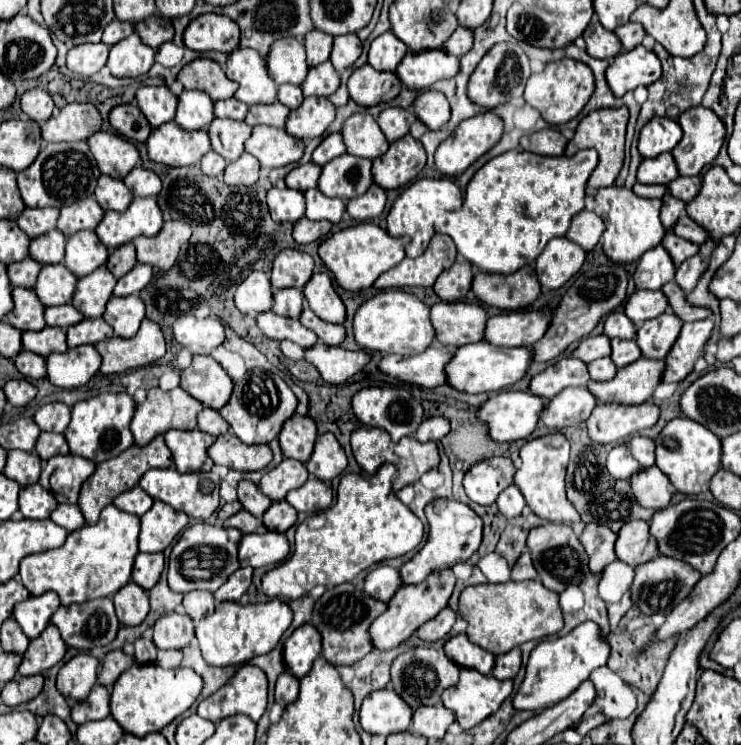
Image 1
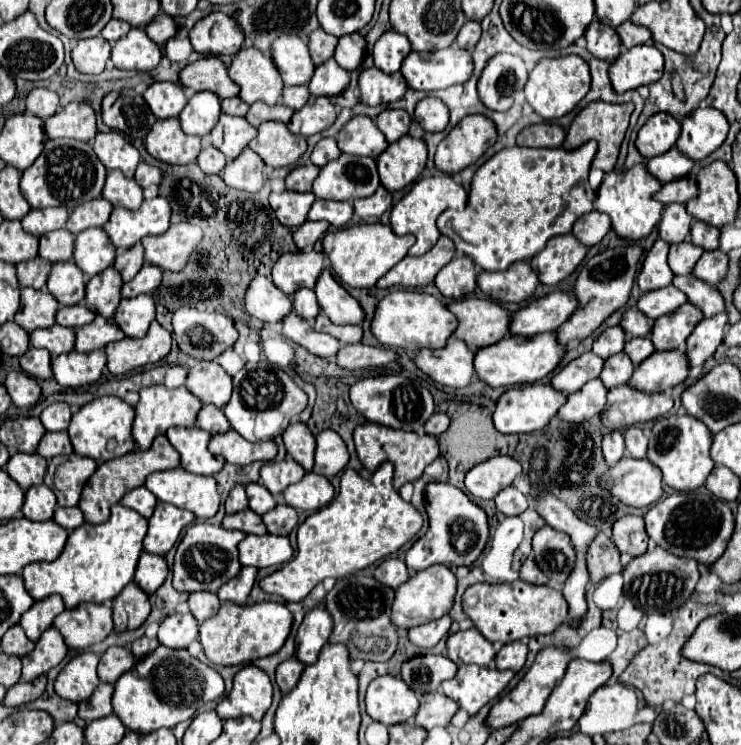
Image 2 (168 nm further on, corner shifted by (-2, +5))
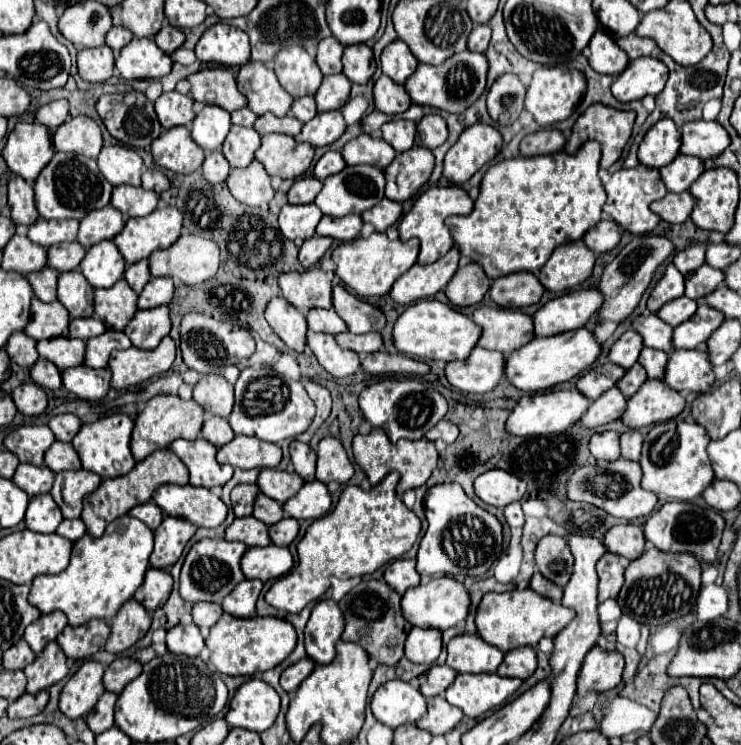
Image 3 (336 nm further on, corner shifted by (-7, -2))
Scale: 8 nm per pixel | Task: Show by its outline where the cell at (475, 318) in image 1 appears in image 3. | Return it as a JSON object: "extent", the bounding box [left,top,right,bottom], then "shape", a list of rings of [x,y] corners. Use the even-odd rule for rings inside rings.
{"extent":[473,307,533,353],"shape":[[[479,307],[473,313],[473,321],[483,327],[479,347],[513,353],[527,345],[533,337],[533,319],[515,309],[501,307]]]}

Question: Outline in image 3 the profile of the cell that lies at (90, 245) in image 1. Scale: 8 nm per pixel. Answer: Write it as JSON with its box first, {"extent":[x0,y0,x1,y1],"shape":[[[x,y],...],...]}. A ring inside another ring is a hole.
{"extent":[81,241,125,289],"shape":[[[113,241],[97,243],[97,247],[87,249],[85,259],[81,261],[81,273],[85,279],[97,289],[109,289],[119,279],[123,279],[125,259],[121,257],[117,245]]]}

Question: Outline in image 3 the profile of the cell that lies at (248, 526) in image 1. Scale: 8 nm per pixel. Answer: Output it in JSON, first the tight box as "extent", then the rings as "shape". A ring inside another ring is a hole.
{"extent":[225,517,271,547],"shape":[[[241,517],[235,519],[227,531],[225,531],[225,539],[227,541],[241,541],[245,545],[257,545],[257,547],[265,547],[271,543],[269,533],[267,533],[267,525],[257,521],[255,517]]]}

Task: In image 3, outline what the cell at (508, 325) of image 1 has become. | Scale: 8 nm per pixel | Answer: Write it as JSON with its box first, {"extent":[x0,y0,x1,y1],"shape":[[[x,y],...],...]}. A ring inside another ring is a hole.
{"extent":[533,289,603,335],"shape":[[[579,289],[545,303],[533,317],[535,335],[557,335],[583,327],[603,305],[599,289]]]}

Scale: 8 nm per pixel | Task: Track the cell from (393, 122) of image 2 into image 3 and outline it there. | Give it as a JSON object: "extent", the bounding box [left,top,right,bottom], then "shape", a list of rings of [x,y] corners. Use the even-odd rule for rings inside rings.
{"extent":[383,119,415,153],"shape":[[[393,119],[383,125],[383,139],[397,151],[403,153],[413,147],[415,143],[415,121],[407,119]]]}

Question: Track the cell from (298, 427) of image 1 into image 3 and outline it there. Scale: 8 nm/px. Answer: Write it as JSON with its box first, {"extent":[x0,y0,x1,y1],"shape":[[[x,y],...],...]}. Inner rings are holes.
{"extent":[291,441,317,481],"shape":[[[301,441],[291,443],[291,463],[295,473],[303,481],[315,479],[315,461],[317,461],[317,453],[307,443],[301,443]]]}

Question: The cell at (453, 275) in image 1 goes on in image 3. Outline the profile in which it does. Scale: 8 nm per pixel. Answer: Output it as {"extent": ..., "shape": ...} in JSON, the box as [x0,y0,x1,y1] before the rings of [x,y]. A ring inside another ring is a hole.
{"extent":[445,261,491,307],"shape":[[[471,261],[465,267],[457,269],[457,273],[453,275],[453,279],[449,281],[449,285],[445,289],[445,295],[457,307],[477,305],[477,303],[481,303],[481,299],[489,291],[489,287],[491,287],[491,279],[485,275],[481,265]]]}

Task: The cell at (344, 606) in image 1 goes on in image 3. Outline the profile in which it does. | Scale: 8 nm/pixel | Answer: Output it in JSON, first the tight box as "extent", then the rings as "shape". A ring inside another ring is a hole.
{"extent":[339,581,411,665],"shape":[[[361,581],[357,587],[353,587],[341,601],[339,607],[345,613],[345,631],[343,641],[355,641],[359,643],[369,657],[373,657],[377,663],[393,665],[403,657],[403,643],[407,639],[407,633],[411,631],[411,625],[405,621],[401,613],[401,595],[393,591],[385,581]]]}

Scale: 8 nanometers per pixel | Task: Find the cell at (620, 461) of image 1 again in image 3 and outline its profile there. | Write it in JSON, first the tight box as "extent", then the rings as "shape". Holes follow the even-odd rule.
{"extent":[589,431,619,461],"shape":[[[603,431],[595,433],[589,439],[589,451],[597,461],[609,461],[619,459],[619,433],[615,431]]]}

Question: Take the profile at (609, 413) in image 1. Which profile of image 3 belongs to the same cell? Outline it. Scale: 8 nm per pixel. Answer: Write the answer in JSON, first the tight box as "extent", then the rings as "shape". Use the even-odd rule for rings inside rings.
{"extent":[623,379,685,429],"shape":[[[647,379],[637,395],[627,401],[623,423],[631,429],[675,419],[685,407],[681,393],[673,391],[663,379]]]}

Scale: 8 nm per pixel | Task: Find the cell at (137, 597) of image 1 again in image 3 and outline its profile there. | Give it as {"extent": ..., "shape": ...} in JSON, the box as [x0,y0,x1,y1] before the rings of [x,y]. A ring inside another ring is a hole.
{"extent":[105,599,151,653],"shape":[[[129,599],[129,603],[125,603],[125,607],[121,607],[121,611],[109,621],[111,635],[105,649],[109,653],[121,653],[129,649],[139,639],[143,639],[149,625],[151,615],[145,611],[145,607],[141,607],[141,603],[137,603],[135,599]]]}

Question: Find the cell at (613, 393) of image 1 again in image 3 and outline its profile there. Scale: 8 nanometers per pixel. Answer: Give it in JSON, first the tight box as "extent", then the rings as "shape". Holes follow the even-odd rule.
{"extent":[665,349,715,393],"shape":[[[675,349],[669,355],[665,383],[675,391],[695,391],[705,393],[715,383],[715,371],[709,361],[707,349]]]}

